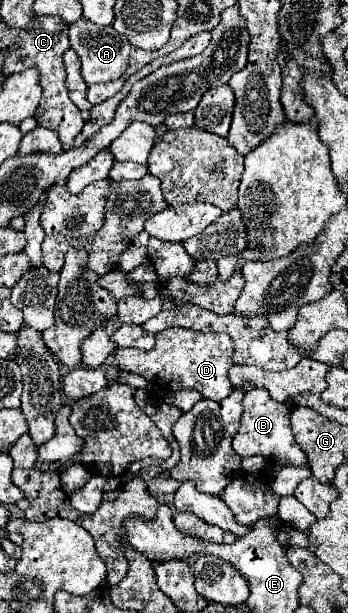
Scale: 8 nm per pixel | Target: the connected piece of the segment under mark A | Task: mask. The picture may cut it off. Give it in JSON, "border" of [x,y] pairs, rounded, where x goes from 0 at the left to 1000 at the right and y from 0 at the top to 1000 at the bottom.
{"border":[[[233,28],[227,34],[198,41],[198,67],[204,67],[204,80],[227,90],[233,119],[239,119],[239,129],[250,139],[319,135],[319,132],[353,126],[353,119],[365,116],[365,100],[376,93],[382,73],[365,67],[365,60],[353,60],[348,54],[330,54],[330,47],[319,41],[284,44]]]}

